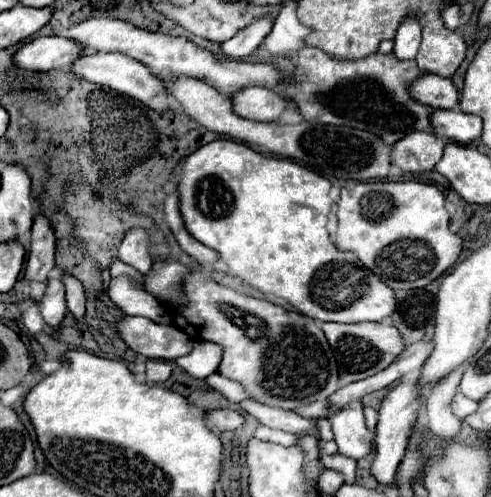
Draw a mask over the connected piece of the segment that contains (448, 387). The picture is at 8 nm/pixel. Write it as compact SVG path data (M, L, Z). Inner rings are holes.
M460 365L458 369L454 369L448 377L444 377L428 395L426 401L426 413L428 413L428 427L430 431L444 443L450 443L458 437L460 429L462 429L462 419L458 419L452 409L452 397L456 395L456 387L460 383L460 377L464 373L466 365Z

